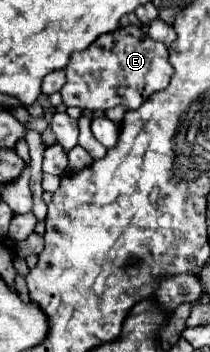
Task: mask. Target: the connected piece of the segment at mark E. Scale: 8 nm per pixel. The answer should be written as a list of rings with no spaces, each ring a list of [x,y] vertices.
[[[126,26],[98,36],[86,50],[74,52],[66,66],[68,80],[60,94],[66,106],[78,106],[82,110],[108,110],[120,104],[136,110],[148,96],[164,90],[170,76],[168,48],[152,40],[138,26]]]

